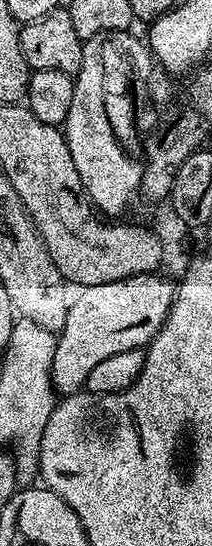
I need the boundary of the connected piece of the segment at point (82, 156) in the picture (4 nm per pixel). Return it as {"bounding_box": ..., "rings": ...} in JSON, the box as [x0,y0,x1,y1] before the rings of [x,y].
{"bounding_box":[64,109,143,220],"rings":[[[77,109],[68,112],[64,133],[81,189],[99,215],[110,220],[121,219],[118,217],[139,197],[143,167],[118,146],[113,132],[107,129],[103,113],[96,113],[95,118],[78,118],[78,113]]]}

